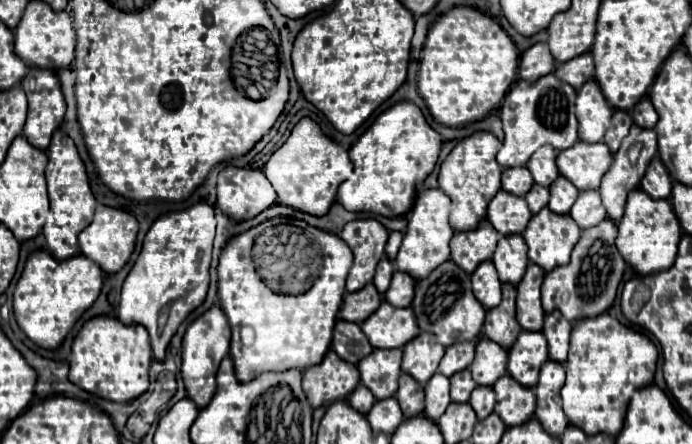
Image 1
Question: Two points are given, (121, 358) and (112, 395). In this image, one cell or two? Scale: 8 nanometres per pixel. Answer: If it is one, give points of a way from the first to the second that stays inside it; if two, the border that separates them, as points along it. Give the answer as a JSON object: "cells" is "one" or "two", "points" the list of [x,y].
{"cells":"one","points":[[120,385],[126,394]]}

